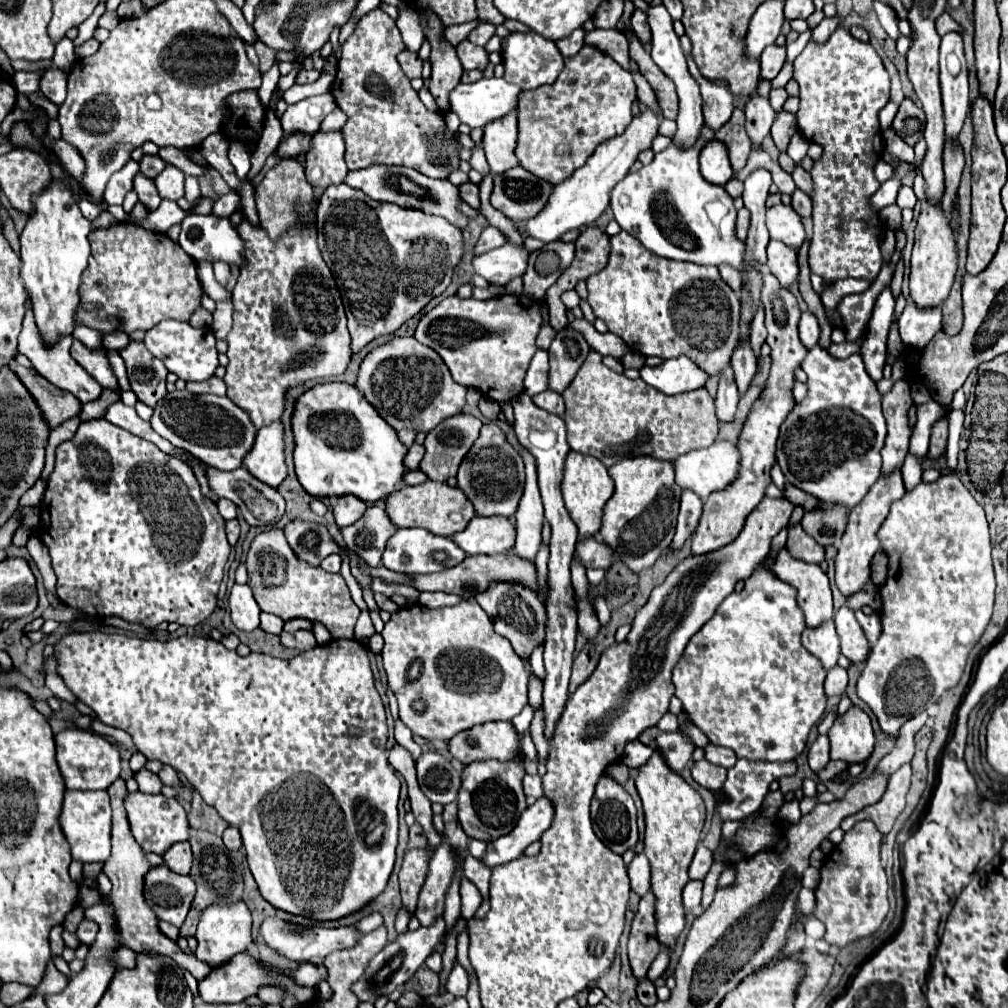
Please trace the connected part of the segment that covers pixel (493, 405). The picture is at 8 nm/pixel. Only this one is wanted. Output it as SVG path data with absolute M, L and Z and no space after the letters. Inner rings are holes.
M483 397L479 401L478 407L481 413L489 420L497 419L497 416L501 410L499 403Z

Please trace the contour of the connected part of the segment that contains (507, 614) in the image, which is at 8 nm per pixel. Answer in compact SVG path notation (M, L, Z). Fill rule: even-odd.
M494 583L494 587L490 587L490 591L478 595L476 601L486 611L486 615L492 619L494 631L512 643L512 649L520 659L530 659L532 649L544 643L544 639L546 639L546 607L536 595L532 595L532 591L528 587Z

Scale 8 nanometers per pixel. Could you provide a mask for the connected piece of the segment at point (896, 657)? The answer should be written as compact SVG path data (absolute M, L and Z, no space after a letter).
M953 409L948 414L948 441L946 458L954 458L954 467L949 466L954 473L949 475L942 475L938 481L934 483L920 483L916 489L908 491L904 495L904 499L896 501L890 509L890 515L886 517L886 521L882 523L880 531L878 531L878 537L880 537L880 543L882 543L882 551L888 555L890 559L890 569L888 569L888 579L886 579L886 585L880 587L880 595L882 595L882 601L884 601L884 607L882 607L882 635L878 639L878 643L872 647L870 651L870 657L866 659L864 663L864 671L858 679L858 685L856 685L856 691L858 691L858 697L874 711L874 715L878 717L878 725L882 729L884 735L888 737L898 737L898 729L906 723L906 719L918 715L920 711L926 709L926 701L936 701L946 689L954 687L958 683L958 679L962 677L962 671L964 671L964 665L966 665L966 659L968 659L968 653L972 651L974 643L978 643L980 635L984 633L986 625L990 623L990 617L992 617L992 605L994 605L994 589L996 589L996 581L994 581L994 569L992 569L992 557L990 557L990 533L988 533L988 521L986 521L986 515L984 515L984 509L982 505L970 495L970 491L962 485L962 481L956 474L956 466L959 452L959 441L961 439L961 433L964 425L964 412L962 409Z

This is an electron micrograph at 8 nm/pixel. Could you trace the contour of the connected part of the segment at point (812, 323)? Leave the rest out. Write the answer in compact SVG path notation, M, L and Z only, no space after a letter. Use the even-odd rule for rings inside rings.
M804 311L802 313L802 319L800 319L800 325L798 325L798 331L800 331L800 341L806 349L818 345L818 337L820 337L820 325L818 325L818 319L810 313L810 311Z

